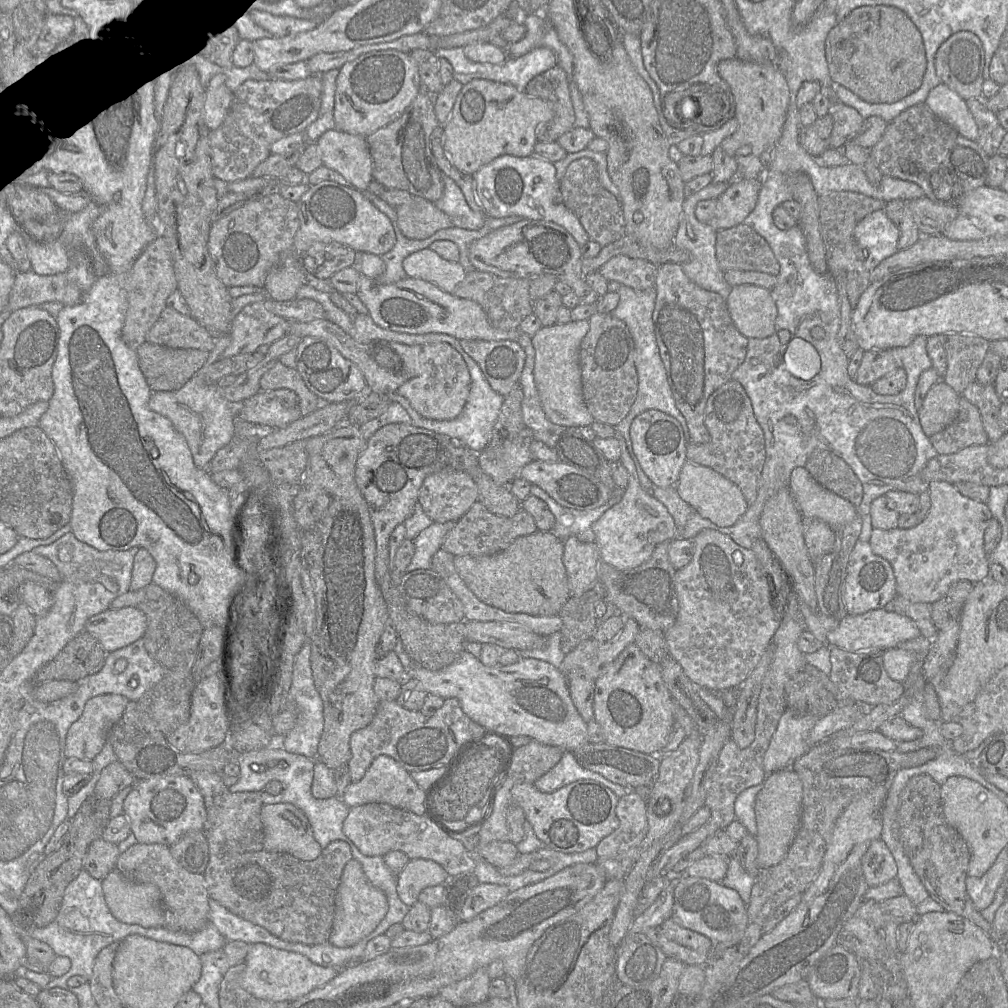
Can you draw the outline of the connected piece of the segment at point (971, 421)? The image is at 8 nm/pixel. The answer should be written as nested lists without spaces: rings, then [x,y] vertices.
[[[962,395],[957,418],[945,429],[931,436],[930,442],[938,455],[953,454],[969,446],[990,443],[979,409]]]

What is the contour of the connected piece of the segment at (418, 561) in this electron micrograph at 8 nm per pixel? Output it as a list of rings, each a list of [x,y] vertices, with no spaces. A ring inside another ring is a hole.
[[[433,522],[414,538],[415,552],[406,572],[417,569],[431,569],[433,555],[441,548],[444,538],[455,526],[456,522]]]

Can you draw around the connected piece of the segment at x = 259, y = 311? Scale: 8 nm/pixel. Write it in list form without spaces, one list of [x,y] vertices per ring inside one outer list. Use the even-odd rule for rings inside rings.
[[[264,301],[254,302],[245,306],[231,321],[229,335],[231,342],[223,351],[222,358],[244,353],[252,353],[260,346],[270,345],[288,332],[290,321],[268,311]]]

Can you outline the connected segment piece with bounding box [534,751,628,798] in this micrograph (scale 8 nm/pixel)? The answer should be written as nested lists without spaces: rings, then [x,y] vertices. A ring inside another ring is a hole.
[[[564,751],[559,762],[537,779],[534,785],[539,791],[550,793],[582,779],[591,779],[603,784],[613,791],[619,798],[628,792],[628,789],[625,787],[611,782],[594,771],[583,768],[577,762],[573,752],[571,751]]]

